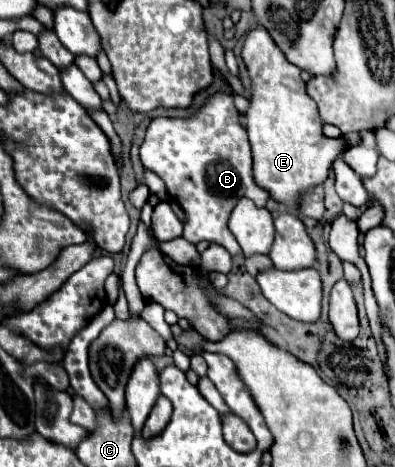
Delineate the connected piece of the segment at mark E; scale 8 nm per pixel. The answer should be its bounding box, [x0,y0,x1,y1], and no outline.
[242,27,360,211]

